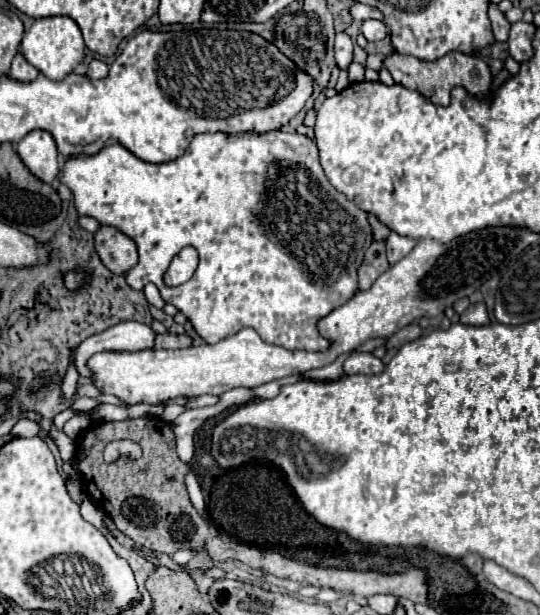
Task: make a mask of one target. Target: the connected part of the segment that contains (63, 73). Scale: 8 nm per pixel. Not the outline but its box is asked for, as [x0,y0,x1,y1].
[22,16,84,80]

